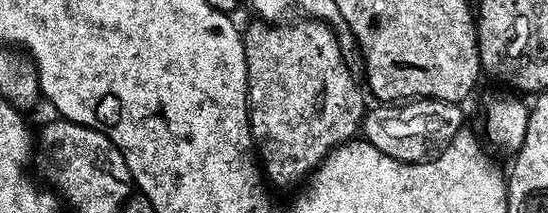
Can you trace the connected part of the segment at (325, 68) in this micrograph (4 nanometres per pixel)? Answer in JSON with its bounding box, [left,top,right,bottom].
[243,17,367,188]

